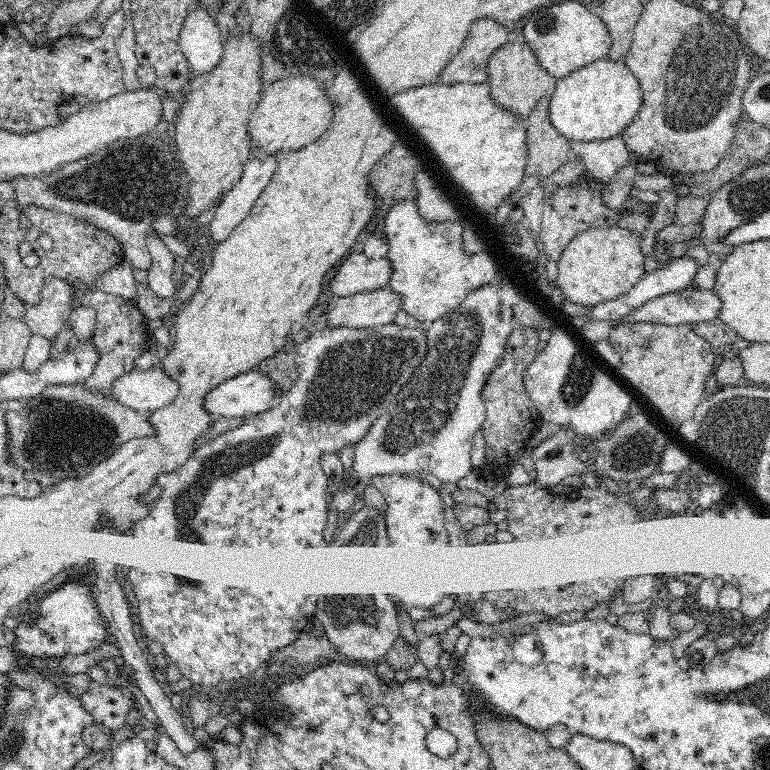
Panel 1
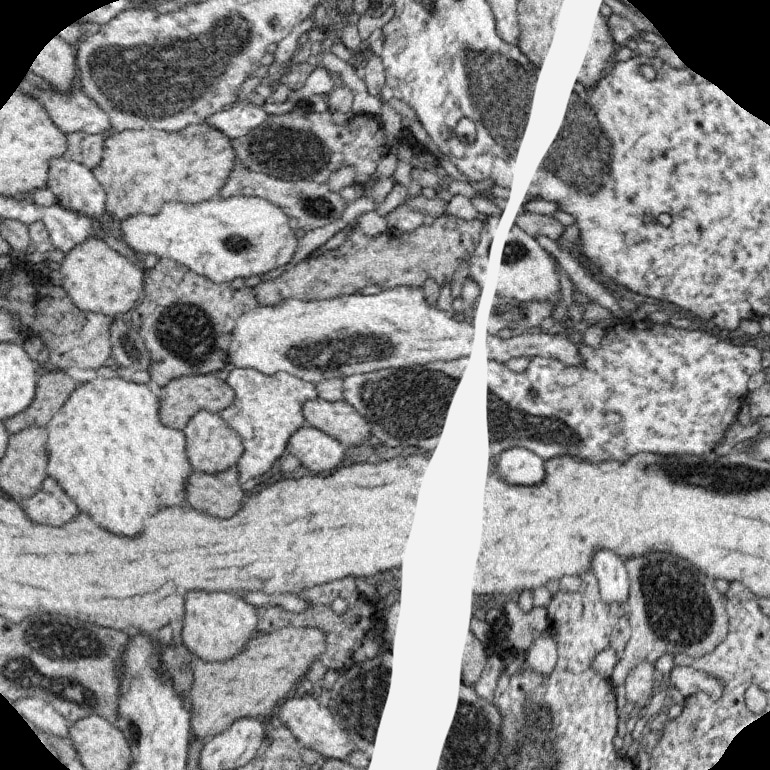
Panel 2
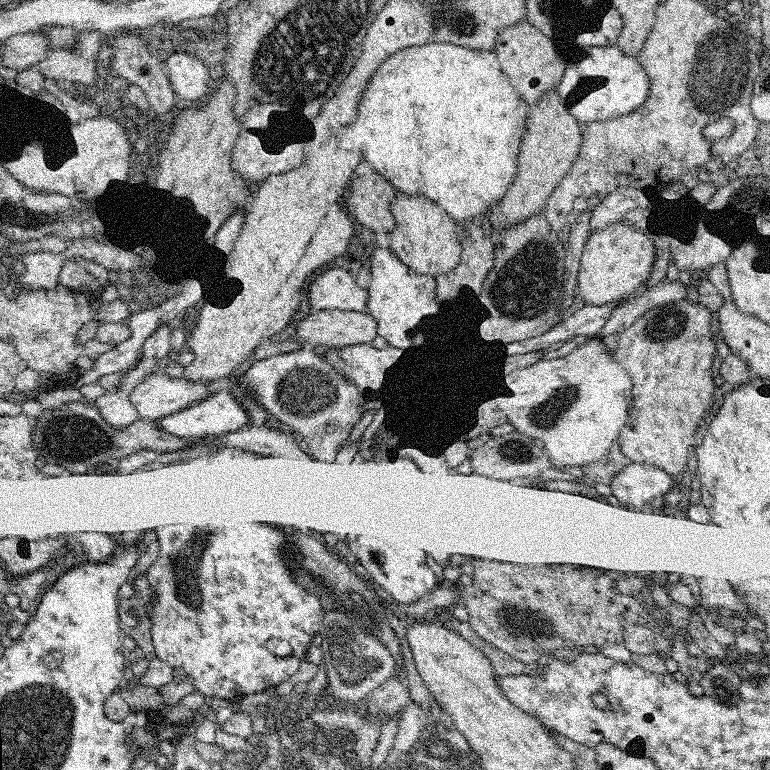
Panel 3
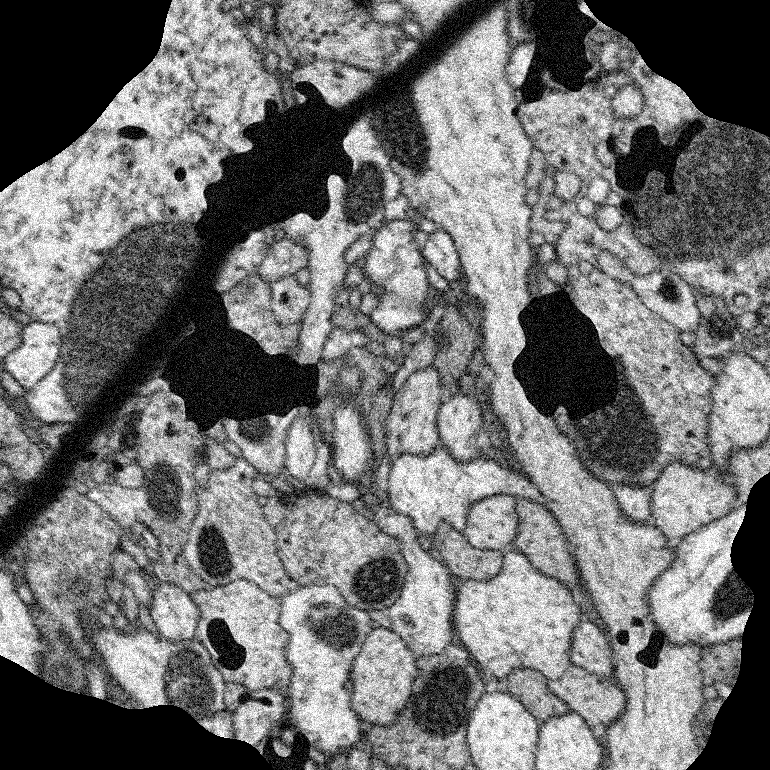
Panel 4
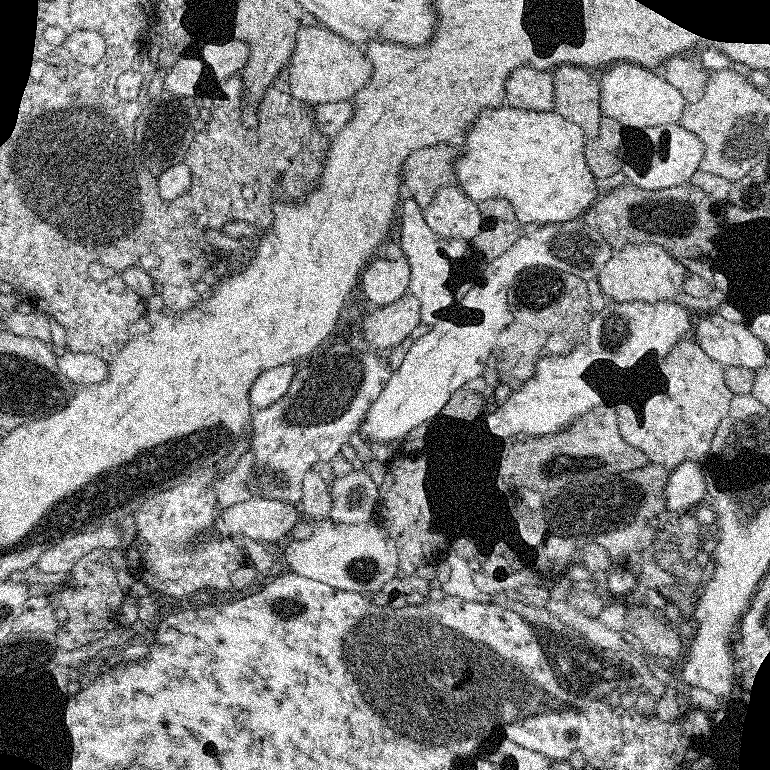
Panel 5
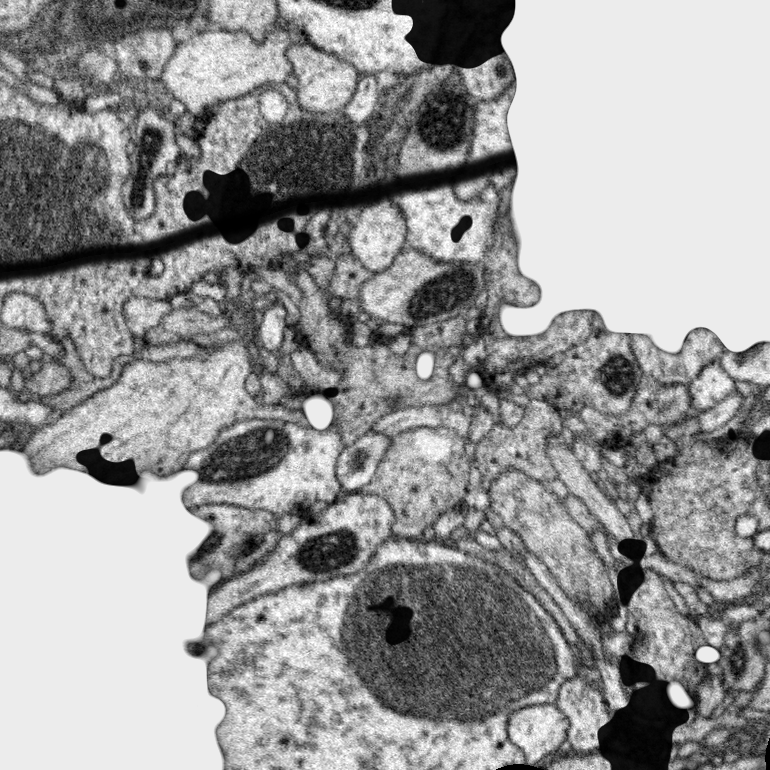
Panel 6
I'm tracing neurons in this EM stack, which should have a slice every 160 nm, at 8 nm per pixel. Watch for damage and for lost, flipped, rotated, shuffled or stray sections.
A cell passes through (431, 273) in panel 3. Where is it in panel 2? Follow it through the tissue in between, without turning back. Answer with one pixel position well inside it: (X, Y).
(213, 445)

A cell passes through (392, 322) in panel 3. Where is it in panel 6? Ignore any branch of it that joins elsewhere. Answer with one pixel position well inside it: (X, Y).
(438, 224)

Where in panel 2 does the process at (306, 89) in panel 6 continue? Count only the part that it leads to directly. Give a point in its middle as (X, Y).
(215, 625)

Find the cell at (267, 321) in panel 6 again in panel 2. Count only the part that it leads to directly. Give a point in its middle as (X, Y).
(523, 465)

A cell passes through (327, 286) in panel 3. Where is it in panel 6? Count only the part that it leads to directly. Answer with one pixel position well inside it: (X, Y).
(381, 232)

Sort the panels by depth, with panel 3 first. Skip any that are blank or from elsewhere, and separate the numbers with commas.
3, 1, 2, 5, 4, 6

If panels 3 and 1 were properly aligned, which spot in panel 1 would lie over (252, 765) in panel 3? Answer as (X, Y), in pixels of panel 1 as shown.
(255, 756)

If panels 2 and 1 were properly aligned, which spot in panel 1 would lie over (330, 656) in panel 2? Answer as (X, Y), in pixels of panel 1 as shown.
(196, 154)

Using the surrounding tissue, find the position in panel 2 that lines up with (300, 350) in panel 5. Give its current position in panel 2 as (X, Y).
(410, 465)

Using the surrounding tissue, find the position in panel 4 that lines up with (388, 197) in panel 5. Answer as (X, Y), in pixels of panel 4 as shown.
(526, 463)

